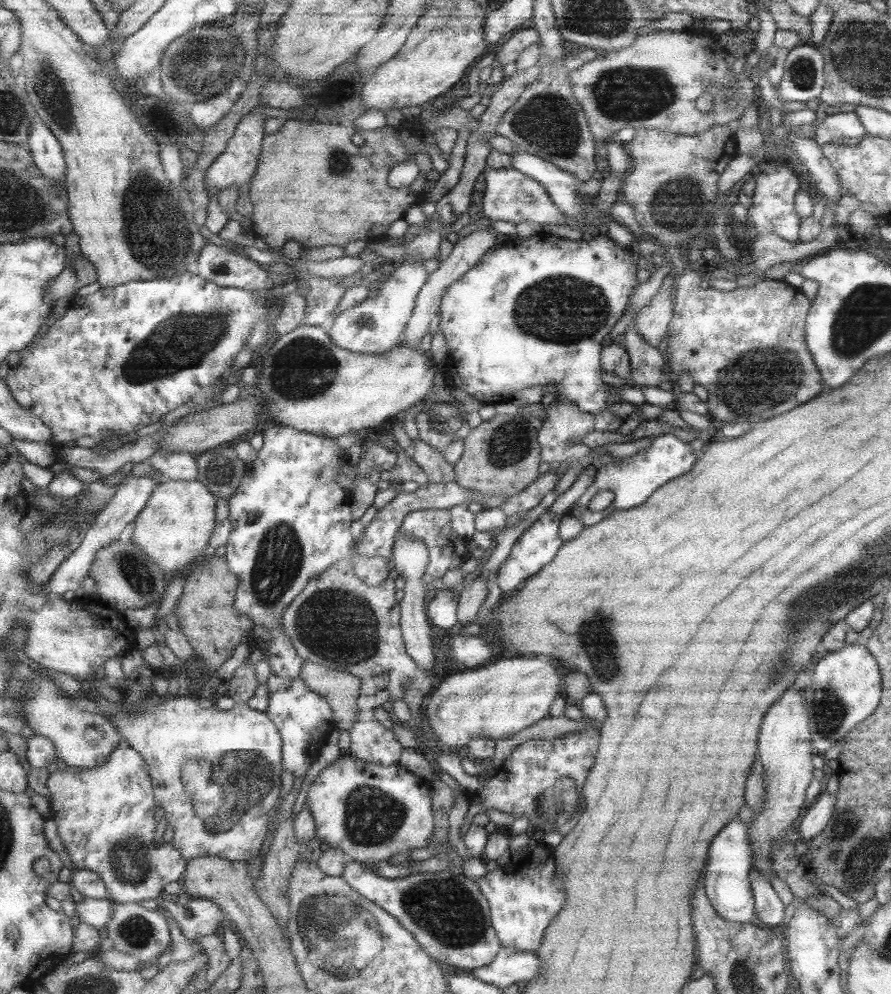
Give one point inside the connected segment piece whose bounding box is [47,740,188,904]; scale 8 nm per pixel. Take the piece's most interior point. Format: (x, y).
(105, 816)

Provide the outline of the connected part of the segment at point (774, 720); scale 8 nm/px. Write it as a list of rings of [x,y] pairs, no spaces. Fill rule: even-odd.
[[[787,690],[779,696],[779,700],[765,712],[759,734],[757,734],[757,756],[764,774],[762,801],[758,809],[752,811],[751,820],[746,824],[749,838],[749,849],[753,853],[752,868],[764,874],[768,880],[772,877],[769,853],[773,841],[781,839],[793,820],[799,816],[799,808],[803,804],[805,788],[812,778],[811,757],[813,756],[808,716],[802,692]]]

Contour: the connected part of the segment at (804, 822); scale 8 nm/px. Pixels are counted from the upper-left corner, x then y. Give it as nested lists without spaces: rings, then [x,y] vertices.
[[[824,788],[815,798],[815,802],[809,806],[809,809],[801,820],[799,820],[799,826],[797,826],[797,832],[799,839],[803,843],[813,839],[822,831],[822,828],[827,824],[829,818],[831,818],[834,805],[834,795],[827,793]]]

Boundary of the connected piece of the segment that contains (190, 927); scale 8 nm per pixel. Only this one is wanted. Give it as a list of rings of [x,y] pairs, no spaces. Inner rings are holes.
[[[191,898],[186,905],[169,904],[167,911],[180,925],[191,942],[197,943],[202,936],[218,935],[225,913],[215,902],[208,899]]]

